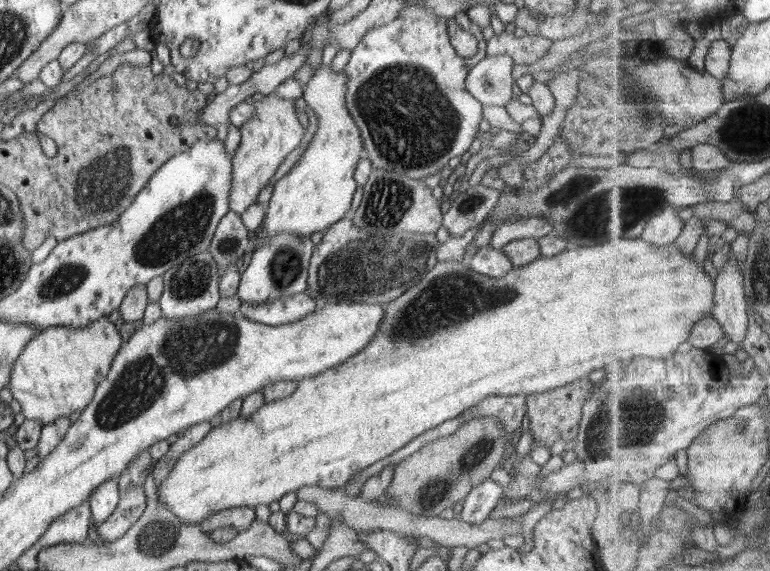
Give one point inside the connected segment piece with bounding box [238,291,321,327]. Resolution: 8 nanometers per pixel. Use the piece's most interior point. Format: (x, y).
(291, 309)

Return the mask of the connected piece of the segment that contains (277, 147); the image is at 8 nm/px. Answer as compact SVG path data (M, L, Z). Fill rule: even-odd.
M273 92L264 99L252 100L254 114L242 126L241 141L236 152L231 156L232 184L229 190L229 210L241 215L249 206L258 200L260 192L269 184L270 178L276 174L278 166L284 159L300 147L304 138L304 128L300 125L300 115L294 111L294 102L278 97Z

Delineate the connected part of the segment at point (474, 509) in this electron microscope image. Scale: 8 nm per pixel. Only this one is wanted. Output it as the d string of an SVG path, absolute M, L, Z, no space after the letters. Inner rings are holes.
M488 480L481 481L463 500L462 520L473 526L480 525L503 497L503 487Z

